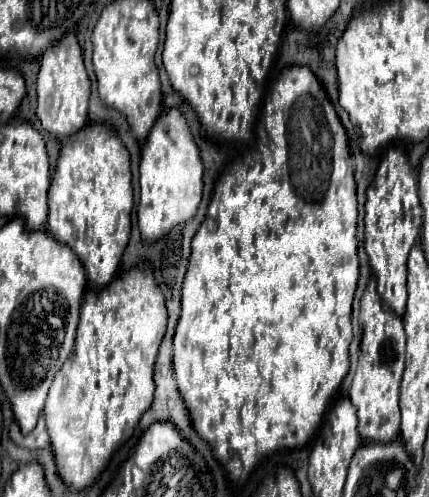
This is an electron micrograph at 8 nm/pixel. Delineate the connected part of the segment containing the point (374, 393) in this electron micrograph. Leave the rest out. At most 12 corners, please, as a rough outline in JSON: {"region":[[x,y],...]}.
{"region":[[370,278],[350,386],[364,442],[400,434],[404,326]]}

